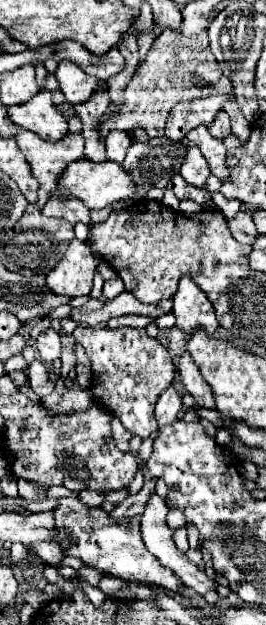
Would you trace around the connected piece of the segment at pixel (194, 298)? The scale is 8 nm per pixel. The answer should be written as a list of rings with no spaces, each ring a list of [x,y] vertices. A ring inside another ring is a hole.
[[[189,276],[179,280],[179,290],[173,296],[173,302],[173,314],[177,318],[175,326],[181,332],[193,334],[195,330],[205,330],[213,334],[219,328],[211,302]]]

